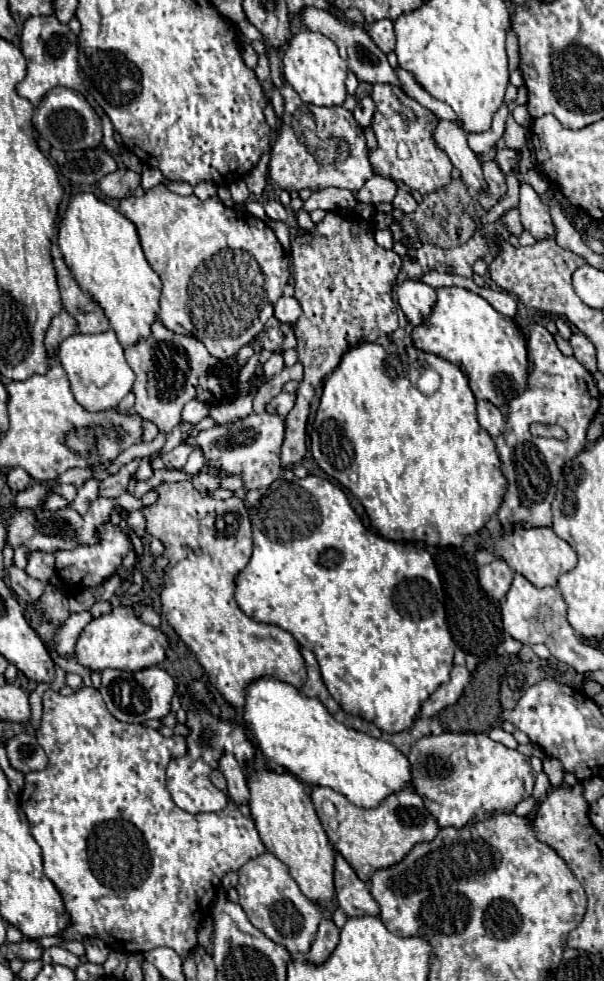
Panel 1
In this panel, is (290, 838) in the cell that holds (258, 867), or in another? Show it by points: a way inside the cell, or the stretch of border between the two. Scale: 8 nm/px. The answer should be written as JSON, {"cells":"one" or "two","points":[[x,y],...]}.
{"cells":"two","points":[[266,851],[275,854],[281,862],[288,866],[289,872],[297,881],[301,892],[307,898],[319,901],[319,904],[326,913]]}

